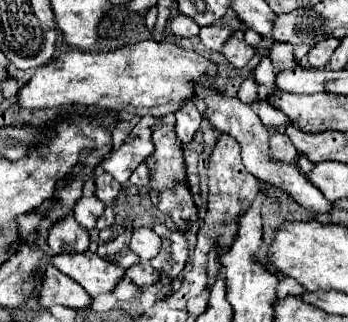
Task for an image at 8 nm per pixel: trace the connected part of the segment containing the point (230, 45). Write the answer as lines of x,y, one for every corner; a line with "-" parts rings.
231,35
227,39
227,43
223,45
221,53
227,57
227,61
231,65
235,65
237,69
241,69
241,67
245,67
251,61
251,57
255,55
255,49
251,45
247,45
243,39
237,39
235,35

